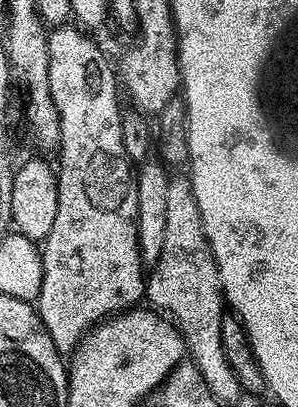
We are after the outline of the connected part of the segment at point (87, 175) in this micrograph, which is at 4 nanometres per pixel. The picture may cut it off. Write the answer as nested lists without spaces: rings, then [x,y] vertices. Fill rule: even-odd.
[[[74,23],[51,28],[47,36],[47,81],[60,125],[60,148],[56,153],[58,202],[52,231],[48,231],[46,240],[40,245],[43,283],[36,298],[36,308],[52,343],[63,355],[73,354],[82,336],[98,322],[135,308],[146,291],[144,273],[142,277],[144,266],[138,254],[138,179],[135,166],[130,166],[132,159],[126,154],[122,138],[123,110],[118,109],[120,82],[112,61],[90,37],[93,36]]]

